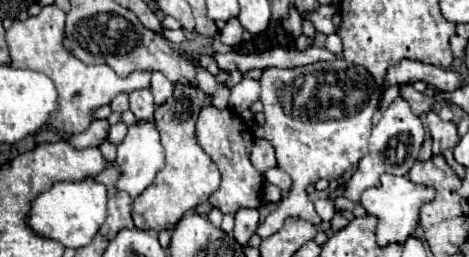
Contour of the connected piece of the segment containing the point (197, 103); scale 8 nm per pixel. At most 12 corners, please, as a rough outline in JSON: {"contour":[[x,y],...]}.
{"contour":[[174,85],[154,113],[166,163],[132,207],[172,229],[220,185],[194,137],[204,91]]}

